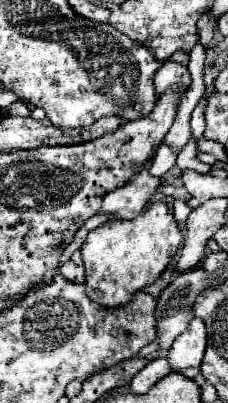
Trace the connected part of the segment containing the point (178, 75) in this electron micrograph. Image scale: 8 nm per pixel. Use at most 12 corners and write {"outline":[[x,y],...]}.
{"outline":[[165,60],[155,74],[157,94],[191,84],[187,66]]}

